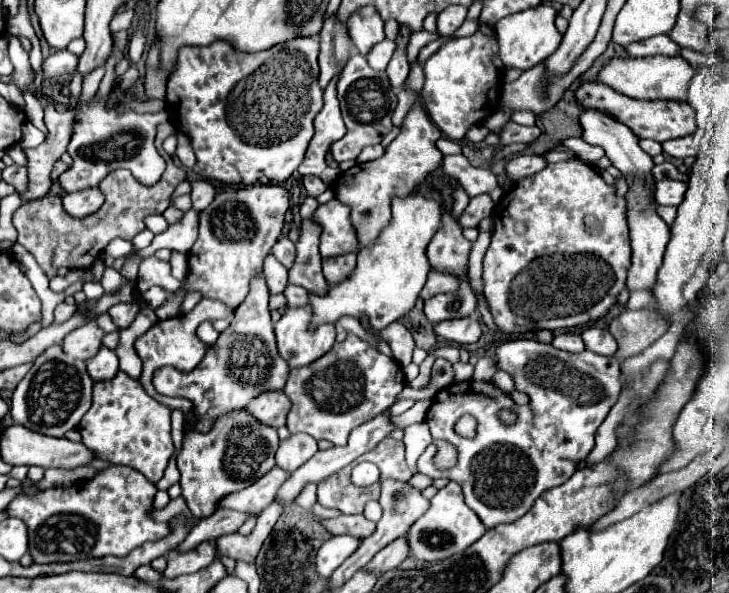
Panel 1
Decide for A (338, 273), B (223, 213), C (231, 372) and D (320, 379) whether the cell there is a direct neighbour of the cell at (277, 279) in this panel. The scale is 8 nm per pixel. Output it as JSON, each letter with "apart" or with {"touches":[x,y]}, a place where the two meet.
{"A":"apart","B":{"touches":[264,262]},"C":{"touches":[266,284]},"D":"apart"}

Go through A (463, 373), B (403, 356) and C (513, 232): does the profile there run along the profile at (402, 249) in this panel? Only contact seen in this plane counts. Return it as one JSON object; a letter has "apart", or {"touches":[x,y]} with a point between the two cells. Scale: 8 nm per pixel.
{"A":"apart","B":{"touches":[387,325]},"C":"apart"}

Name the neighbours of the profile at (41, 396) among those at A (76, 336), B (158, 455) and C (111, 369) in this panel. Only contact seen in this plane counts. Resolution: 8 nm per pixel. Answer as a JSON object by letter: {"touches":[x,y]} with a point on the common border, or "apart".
{"A":{"touches":[71,355]},"B":{"touches":[90,405]},"C":{"touches":[88,372]}}

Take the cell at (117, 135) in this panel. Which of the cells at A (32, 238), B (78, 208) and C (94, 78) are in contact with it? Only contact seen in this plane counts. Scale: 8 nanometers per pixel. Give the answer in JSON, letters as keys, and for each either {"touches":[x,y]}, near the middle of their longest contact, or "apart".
{"A":{"touches":[133,175]},"B":{"touches":[82,189]},"C":{"touches":[81,91]}}

